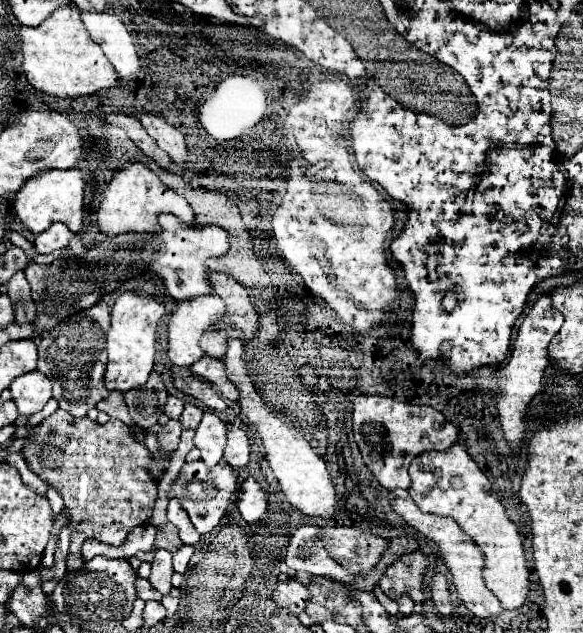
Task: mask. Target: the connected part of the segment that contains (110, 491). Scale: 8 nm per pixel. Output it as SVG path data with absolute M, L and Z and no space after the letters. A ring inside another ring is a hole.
M58 409L36 427L34 435L30 435L28 443L22 447L22 453L30 469L56 487L70 511L74 529L67 559L69 571L84 567L80 547L86 539L94 537L118 547L134 527L150 521L158 489L158 481L148 469L152 457L148 447L138 443L122 421L110 419L106 425L100 425L88 417L74 419L70 413ZM50 453L54 453L54 459L50 463L40 463L40 457L50 459Z

